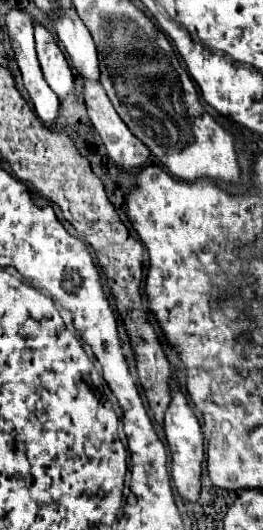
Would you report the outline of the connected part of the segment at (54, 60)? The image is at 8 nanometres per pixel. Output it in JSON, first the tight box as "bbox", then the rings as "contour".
{"bbox":[35,22,73,98],"contour":[[[35,22],[35,44],[37,44],[37,56],[47,84],[59,98],[65,98],[73,90],[71,68],[53,34],[39,22]]]}

